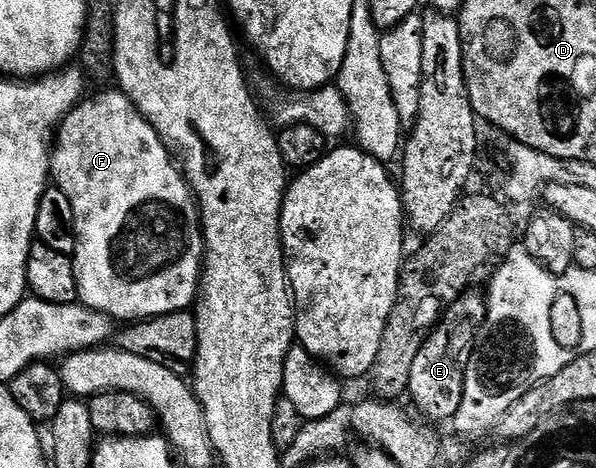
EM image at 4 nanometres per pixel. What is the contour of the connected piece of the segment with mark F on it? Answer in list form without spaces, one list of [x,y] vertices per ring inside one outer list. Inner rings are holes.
[[[114,91],[115,93],[103,93],[96,101],[90,101],[90,99],[84,100],[82,103],[75,106],[75,109],[63,120],[63,124],[57,133],[57,144],[53,151],[53,181],[64,195],[66,195],[70,201],[73,211],[75,212],[75,224],[77,226],[77,248],[73,254],[73,260],[75,268],[79,275],[79,295],[82,304],[88,305],[91,309],[96,309],[102,313],[108,313],[116,320],[125,320],[125,323],[138,323],[144,319],[150,319],[153,317],[164,317],[166,313],[182,313],[192,308],[191,304],[196,304],[197,294],[201,289],[201,262],[205,257],[205,249],[201,244],[201,210],[197,204],[197,198],[192,192],[191,186],[187,184],[186,176],[181,172],[180,166],[177,164],[176,158],[173,156],[172,150],[169,148],[166,141],[163,140],[163,136],[160,135],[158,130],[154,128],[150,119],[139,110],[135,102],[131,100],[128,94],[122,91]]]

